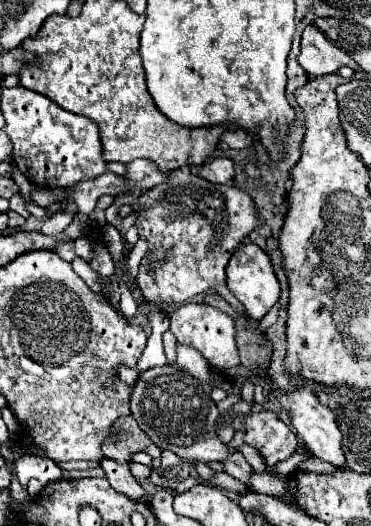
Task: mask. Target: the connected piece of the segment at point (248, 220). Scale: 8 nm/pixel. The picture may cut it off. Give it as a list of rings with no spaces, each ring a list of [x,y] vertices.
[[[175,170],[167,182],[145,192],[133,210],[141,212],[135,224],[139,228],[139,236],[149,242],[147,252],[155,246],[163,246],[171,252],[171,258],[155,266],[155,272],[149,272],[147,258],[141,260],[137,282],[149,302],[187,302],[205,290],[217,290],[217,294],[221,294],[237,314],[249,320],[245,306],[225,286],[225,266],[231,254],[239,244],[243,244],[243,238],[255,230],[259,220],[257,206],[245,190],[213,184],[187,170]]]

